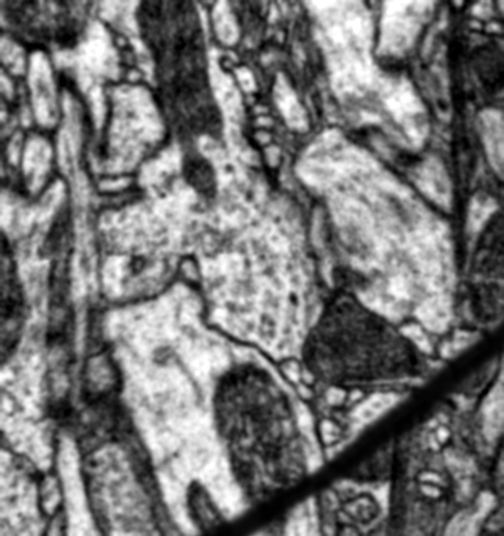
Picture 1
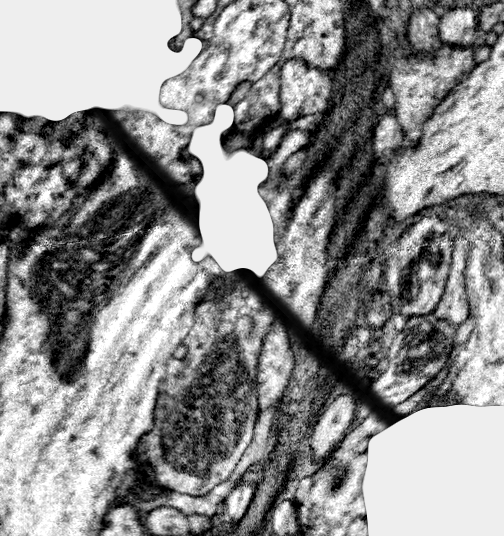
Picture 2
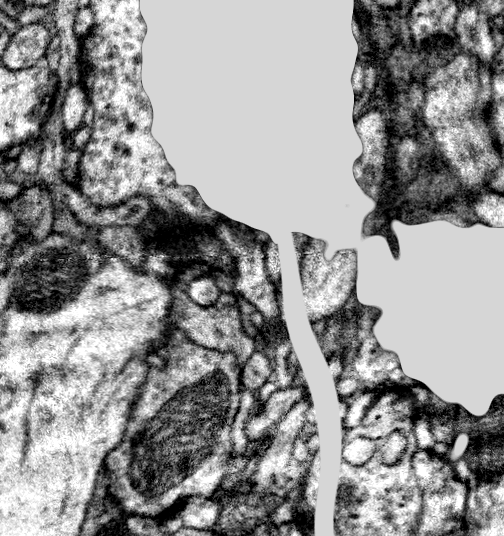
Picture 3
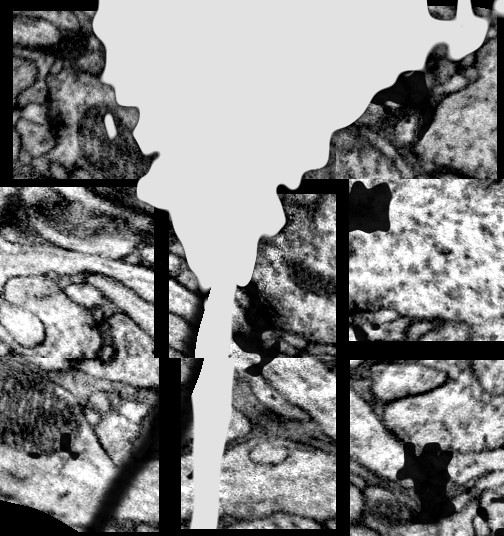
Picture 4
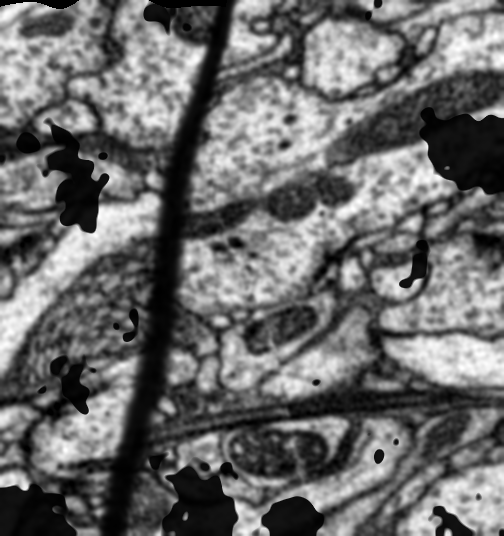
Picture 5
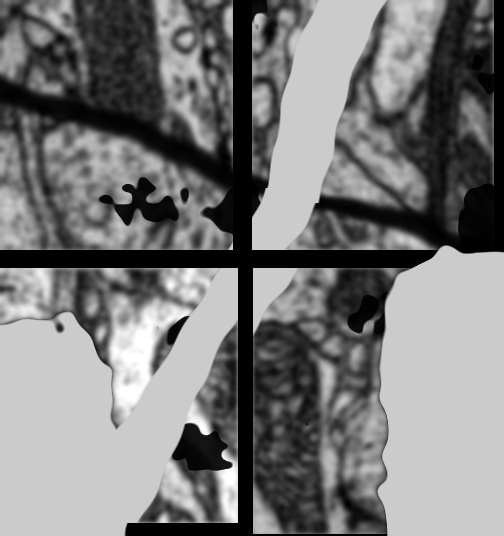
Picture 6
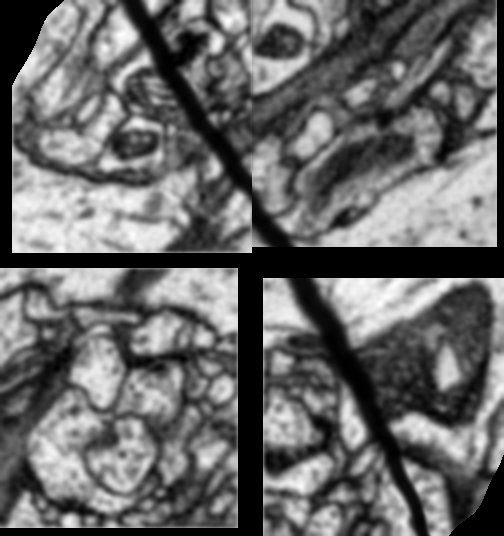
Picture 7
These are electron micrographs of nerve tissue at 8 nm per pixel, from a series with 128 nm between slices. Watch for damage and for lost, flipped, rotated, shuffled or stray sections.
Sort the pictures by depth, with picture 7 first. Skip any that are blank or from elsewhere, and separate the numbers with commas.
7, 2, 3, 4, 5, 6, 1

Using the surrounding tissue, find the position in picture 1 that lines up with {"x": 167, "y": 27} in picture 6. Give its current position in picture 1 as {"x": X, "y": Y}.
{"x": 207, "y": 47}

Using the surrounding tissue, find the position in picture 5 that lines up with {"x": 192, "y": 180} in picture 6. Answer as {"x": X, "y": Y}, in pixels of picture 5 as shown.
{"x": 235, "y": 203}

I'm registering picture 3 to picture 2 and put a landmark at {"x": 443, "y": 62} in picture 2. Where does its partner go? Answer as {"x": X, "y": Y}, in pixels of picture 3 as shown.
{"x": 457, "y": 46}

